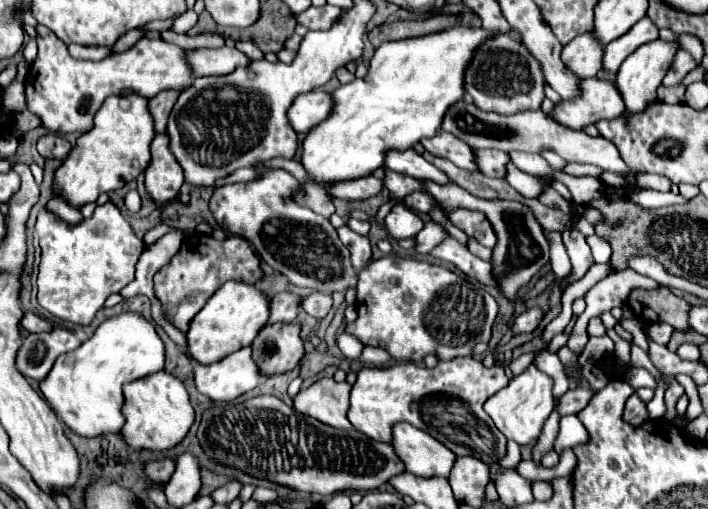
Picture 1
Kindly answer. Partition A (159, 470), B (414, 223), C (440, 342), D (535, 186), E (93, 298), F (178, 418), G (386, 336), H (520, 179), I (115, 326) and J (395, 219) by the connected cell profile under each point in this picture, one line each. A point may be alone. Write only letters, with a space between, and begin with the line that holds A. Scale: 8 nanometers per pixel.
A
B J
C G
D H
E
F
I

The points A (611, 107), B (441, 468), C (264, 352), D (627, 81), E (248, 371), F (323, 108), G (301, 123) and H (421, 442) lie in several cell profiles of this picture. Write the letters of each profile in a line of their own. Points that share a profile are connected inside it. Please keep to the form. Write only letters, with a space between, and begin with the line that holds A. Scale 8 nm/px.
A
B H
C
D
E
F G

